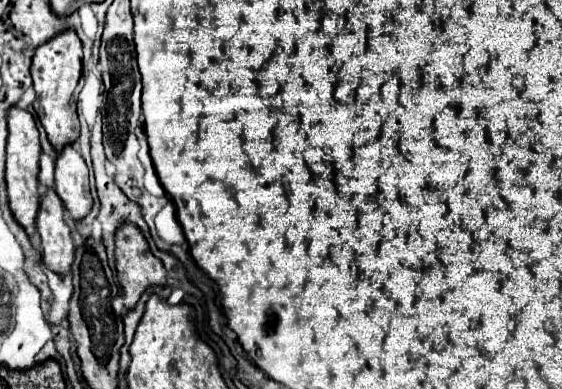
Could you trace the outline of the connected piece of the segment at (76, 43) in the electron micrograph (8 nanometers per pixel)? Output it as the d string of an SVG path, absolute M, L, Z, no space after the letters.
M67 28L59 32L59 36L53 36L53 40L47 40L37 48L31 64L31 76L33 86L37 92L37 98L33 102L33 108L49 136L49 142L59 152L61 146L75 142L79 136L79 118L77 118L77 98L83 88L83 76L81 76L81 58L83 48L77 32L73 28Z

